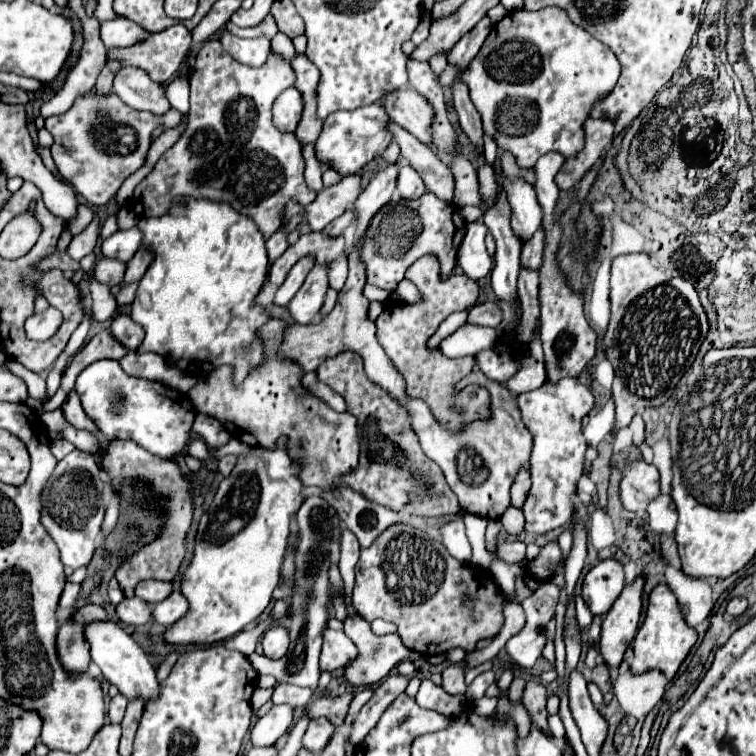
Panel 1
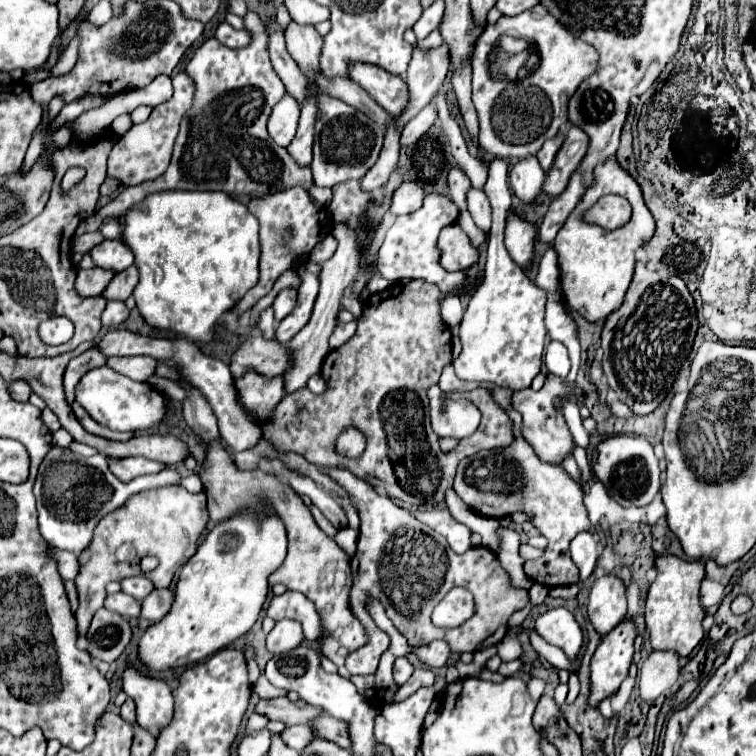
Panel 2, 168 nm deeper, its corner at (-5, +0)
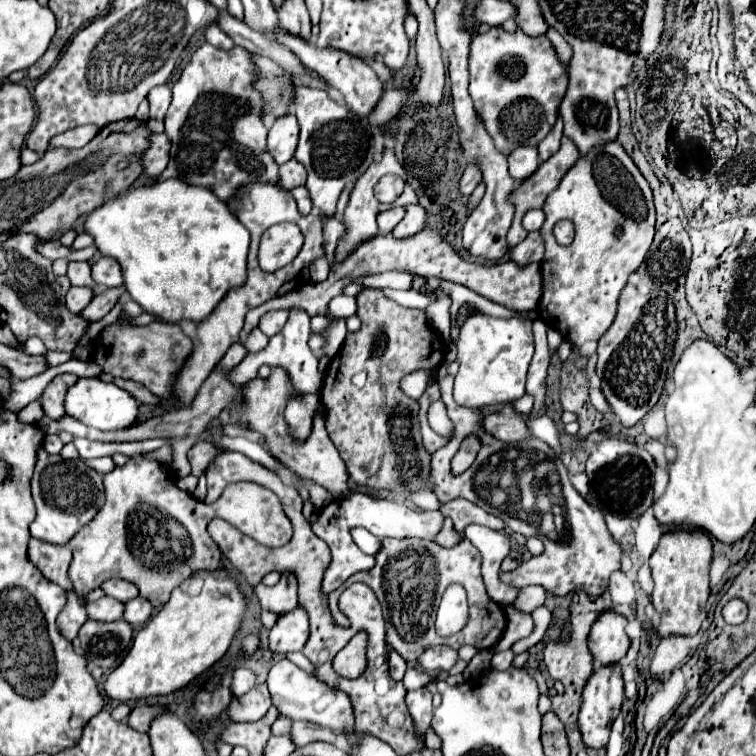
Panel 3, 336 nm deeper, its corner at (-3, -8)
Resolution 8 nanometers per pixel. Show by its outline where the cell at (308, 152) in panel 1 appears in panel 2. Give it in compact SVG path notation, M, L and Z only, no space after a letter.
M312 185L310 189L308 189L308 193L320 203L320 205L328 205L330 203L330 199L332 199L332 189L328 189L328 187L318 187L318 185Z

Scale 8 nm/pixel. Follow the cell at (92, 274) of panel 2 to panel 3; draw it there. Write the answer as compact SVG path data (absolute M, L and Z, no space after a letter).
M70 287L66 301L68 301L68 311L72 313L80 313L90 301L92 301L94 293L88 287Z

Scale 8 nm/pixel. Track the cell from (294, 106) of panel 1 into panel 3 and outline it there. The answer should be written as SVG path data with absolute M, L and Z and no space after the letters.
M284 115L274 121L268 131L268 153L274 157L278 165L290 161L294 157L298 143L298 123L294 115Z

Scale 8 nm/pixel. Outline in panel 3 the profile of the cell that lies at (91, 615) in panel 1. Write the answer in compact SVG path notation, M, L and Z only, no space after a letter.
M88 619L82 625L78 639L88 661L102 669L110 669L132 641L132 625L124 619L112 623Z

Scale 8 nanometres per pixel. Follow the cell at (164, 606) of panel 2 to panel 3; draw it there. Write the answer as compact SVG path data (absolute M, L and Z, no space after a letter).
M134 597L130 601L124 603L124 619L130 623L130 625L138 625L142 627L148 617L152 615L152 605L144 599L144 597Z

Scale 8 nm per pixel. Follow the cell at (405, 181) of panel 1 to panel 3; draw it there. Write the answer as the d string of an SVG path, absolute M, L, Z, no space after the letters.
M404 207L388 209L388 211L380 213L378 215L378 233L390 233L400 223L402 217L404 217Z

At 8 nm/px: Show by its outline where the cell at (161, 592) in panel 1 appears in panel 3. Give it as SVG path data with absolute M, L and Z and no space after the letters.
M106 579L106 581L100 585L100 589L102 589L106 595L110 595L110 597L122 601L122 603L126 603L128 599L134 599L134 597L138 595L136 587L134 587L132 583L128 583L128 581L124 581L124 579Z

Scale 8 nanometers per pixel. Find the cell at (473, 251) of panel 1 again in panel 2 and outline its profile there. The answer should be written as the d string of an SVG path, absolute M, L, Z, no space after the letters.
M470 189L468 211L470 211L474 223L488 235L490 227L492 227L492 209L490 209L490 201L482 189Z

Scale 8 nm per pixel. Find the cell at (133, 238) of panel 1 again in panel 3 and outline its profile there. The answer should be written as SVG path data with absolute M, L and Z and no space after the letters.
M100 257L92 265L92 279L102 287L102 289L112 289L112 287L122 287L122 271L116 259L112 257Z

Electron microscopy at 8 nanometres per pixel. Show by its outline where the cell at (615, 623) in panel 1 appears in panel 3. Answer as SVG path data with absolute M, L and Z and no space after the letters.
M620 665L598 669L592 675L592 679L588 681L588 687L584 687L582 707L580 707L580 719L578 719L578 727L580 727L582 739L584 739L584 743L588 747L592 747L592 749L606 747L608 735L610 735L610 725L618 717L622 701L624 701L624 683L622 683Z

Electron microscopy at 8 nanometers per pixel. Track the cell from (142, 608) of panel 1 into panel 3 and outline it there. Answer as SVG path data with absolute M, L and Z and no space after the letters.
M104 595L94 603L86 603L86 611L88 611L88 617L94 621L116 621L116 619L122 619L124 603Z

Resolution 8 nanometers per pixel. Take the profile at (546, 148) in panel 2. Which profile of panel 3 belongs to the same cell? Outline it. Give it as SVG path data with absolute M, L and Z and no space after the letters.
M558 117L556 125L552 127L552 131L538 143L538 153L540 153L540 161L548 159L552 153L558 151L560 147L560 137L562 137L562 119Z

